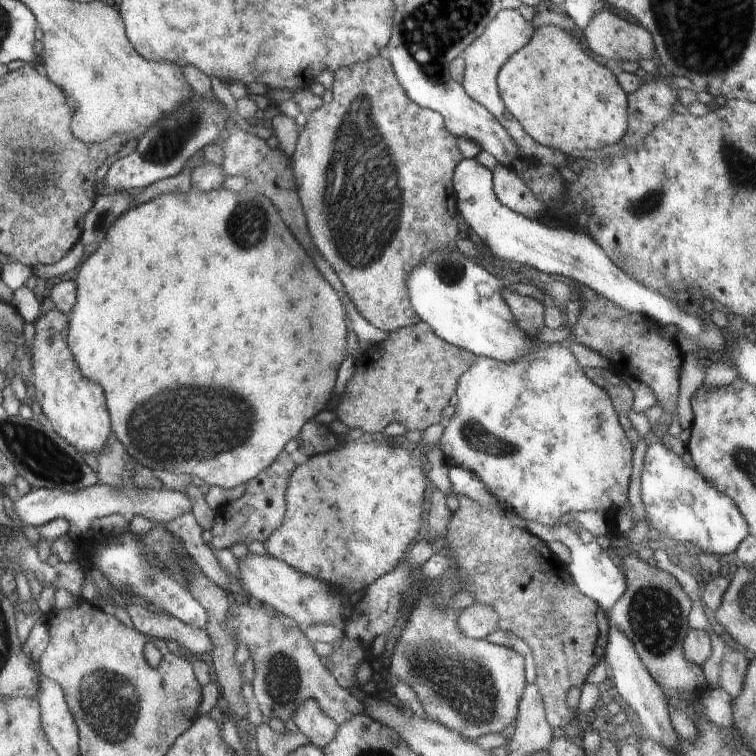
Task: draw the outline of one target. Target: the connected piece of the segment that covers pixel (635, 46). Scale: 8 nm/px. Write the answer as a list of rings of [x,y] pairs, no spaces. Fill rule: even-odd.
[[[607,6],[592,16],[592,24],[588,24],[584,34],[586,34],[586,42],[588,42],[590,50],[594,50],[598,56],[604,56],[608,60],[639,62],[640,60],[650,60],[656,54],[655,42],[648,30],[644,30],[638,24],[630,23],[612,12]]]

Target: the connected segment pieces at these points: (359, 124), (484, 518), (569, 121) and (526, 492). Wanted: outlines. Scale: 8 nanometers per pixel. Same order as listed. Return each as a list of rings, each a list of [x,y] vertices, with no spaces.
[[[385,55],[372,56],[372,60],[368,60],[366,64],[356,64],[352,68],[340,68],[333,72],[333,76],[332,102],[324,102],[320,108],[306,114],[306,124],[300,128],[295,151],[290,156],[291,168],[313,244],[338,275],[347,297],[352,300],[360,316],[378,330],[390,333],[421,321],[420,316],[412,310],[412,304],[408,298],[408,288],[406,288],[406,280],[422,264],[420,260],[430,252],[430,248],[432,250],[436,246],[455,248],[460,234],[458,228],[460,216],[458,215],[461,213],[457,206],[456,192],[452,186],[452,176],[463,156],[456,146],[455,138],[452,138],[452,134],[446,130],[442,116],[433,110],[418,106],[406,96],[406,92],[400,88],[398,80],[396,80],[390,60]]]
[[[457,496],[457,500],[460,502],[460,508],[451,517],[444,538],[445,543],[440,550],[450,551],[454,556],[460,566],[460,572],[457,572],[459,578],[468,576],[473,581],[473,585],[463,585],[461,589],[472,592],[476,603],[494,608],[498,614],[498,629],[514,633],[534,652],[537,677],[533,683],[538,686],[544,700],[548,724],[555,732],[564,730],[572,716],[570,706],[566,702],[567,691],[572,686],[583,687],[589,672],[600,661],[604,661],[609,631],[607,614],[594,600],[578,590],[566,564],[540,538],[512,525],[502,512],[476,504],[466,496]]]
[[[556,26],[536,28],[530,42],[520,52],[516,52],[504,64],[504,68],[500,68],[496,82],[498,92],[506,104],[506,110],[520,122],[524,132],[528,132],[528,136],[532,136],[538,144],[556,148],[560,152],[582,150],[584,146],[588,150],[596,150],[606,144],[614,144],[622,138],[622,134],[628,128],[627,96],[622,92],[616,76],[606,66],[594,62],[594,58],[590,58],[582,50],[580,42],[562,28]]]
[[[538,343],[528,356],[522,356],[518,362],[506,364],[490,358],[478,357],[478,360],[460,375],[455,392],[458,402],[455,405],[454,415],[445,421],[445,428],[438,444],[442,452],[442,460],[448,468],[463,468],[473,474],[486,490],[496,496],[496,500],[504,510],[512,511],[518,517],[528,522],[538,522],[544,526],[552,527],[559,523],[564,514],[570,512],[586,512],[586,510],[604,510],[612,516],[618,508],[622,508],[628,501],[628,484],[632,474],[632,442],[626,436],[626,431],[620,421],[609,394],[596,386],[578,366],[578,361],[566,343],[553,344]]]

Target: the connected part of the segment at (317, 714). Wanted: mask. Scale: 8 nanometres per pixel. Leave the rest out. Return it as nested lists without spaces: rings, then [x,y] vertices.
[[[306,700],[302,706],[299,706],[292,720],[303,740],[321,749],[334,743],[339,730],[336,722],[322,712],[320,705],[316,704],[315,700]]]

